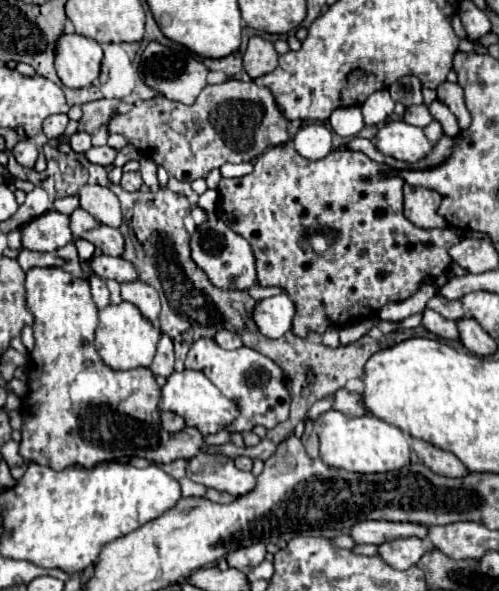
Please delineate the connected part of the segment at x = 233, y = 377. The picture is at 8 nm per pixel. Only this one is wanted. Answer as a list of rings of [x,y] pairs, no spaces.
[[[200,338],[192,344],[186,368],[198,368],[204,372],[204,376],[224,394],[232,400],[238,400],[240,416],[234,420],[234,424],[228,430],[234,432],[248,432],[254,426],[274,428],[274,424],[280,424],[288,416],[288,402],[290,394],[286,388],[286,380],[282,376],[282,370],[266,356],[252,348],[238,348],[238,350],[224,350],[220,348],[212,338]]]

